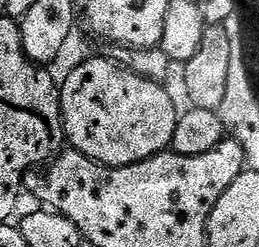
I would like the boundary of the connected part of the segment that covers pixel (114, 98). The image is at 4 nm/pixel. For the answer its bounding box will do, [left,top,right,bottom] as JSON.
[59,58,178,168]

